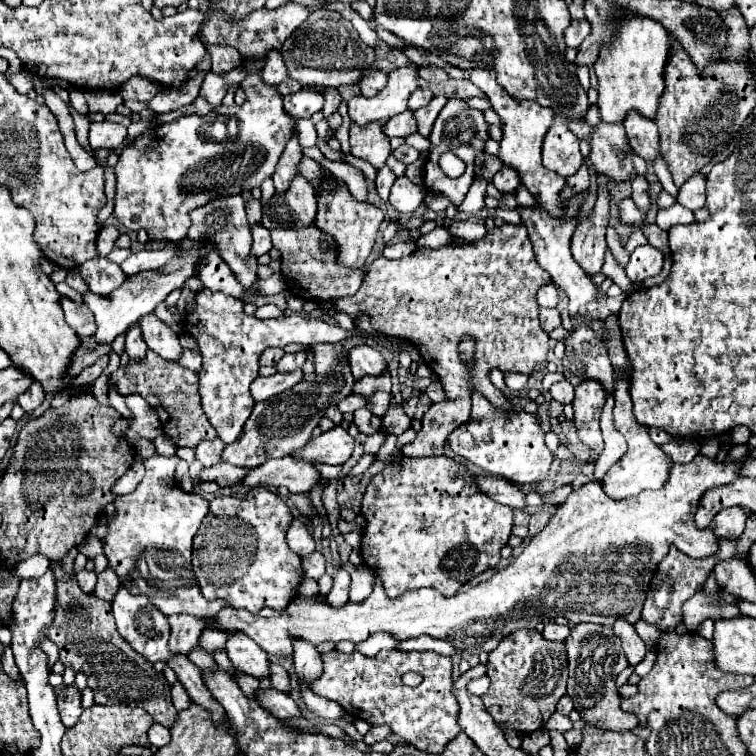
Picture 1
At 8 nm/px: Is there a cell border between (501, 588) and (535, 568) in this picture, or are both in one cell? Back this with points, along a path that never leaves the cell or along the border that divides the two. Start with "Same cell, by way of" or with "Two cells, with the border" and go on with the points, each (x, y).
Same cell, by way of (517, 579)

